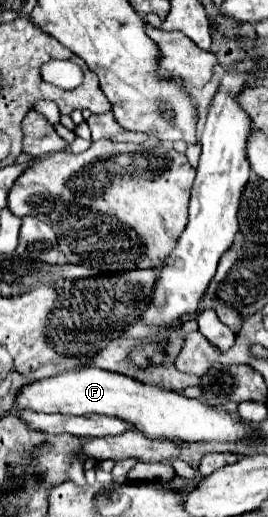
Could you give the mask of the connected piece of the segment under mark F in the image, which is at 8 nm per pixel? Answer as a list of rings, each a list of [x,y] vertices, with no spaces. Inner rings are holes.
[[[82,367],[76,371],[66,371],[46,379],[38,379],[24,385],[16,395],[16,409],[38,411],[38,413],[62,413],[62,415],[86,415],[104,413],[122,417],[148,437],[164,437],[170,441],[240,441],[252,433],[240,423],[232,413],[208,407],[198,399],[186,399],[178,393],[138,383],[132,377],[96,369]]]

